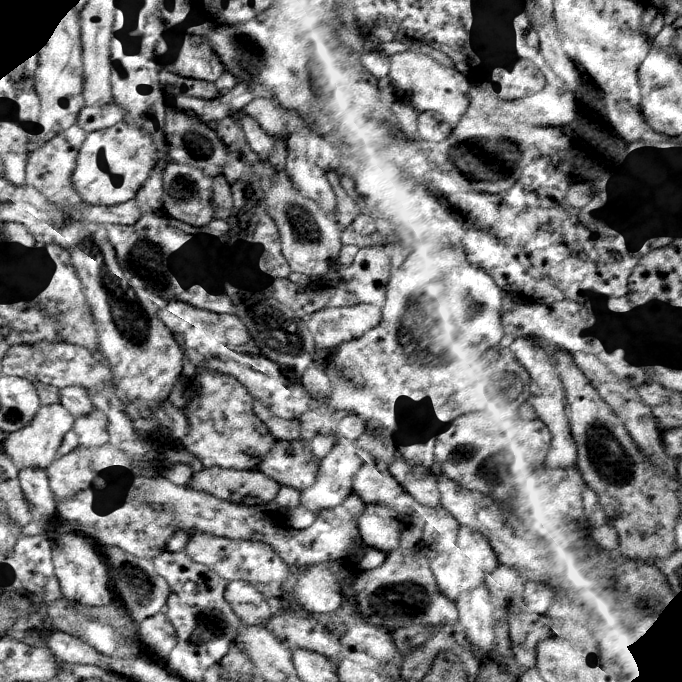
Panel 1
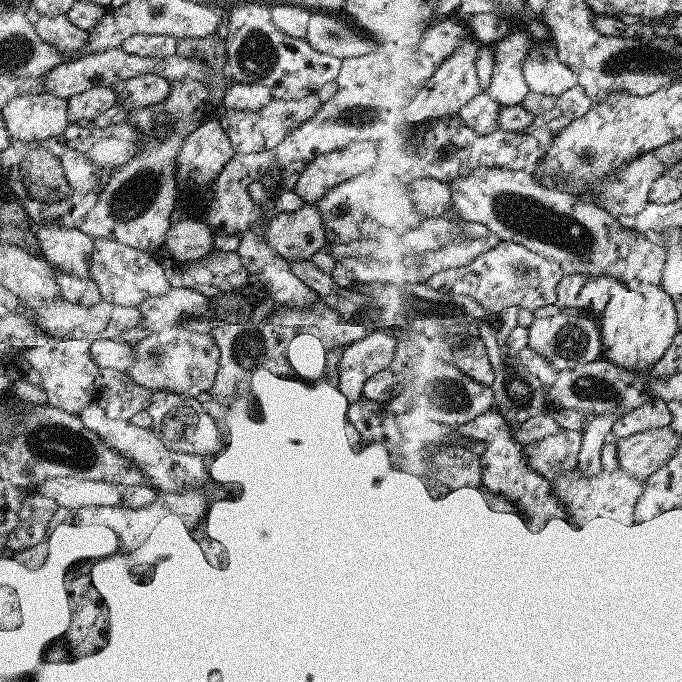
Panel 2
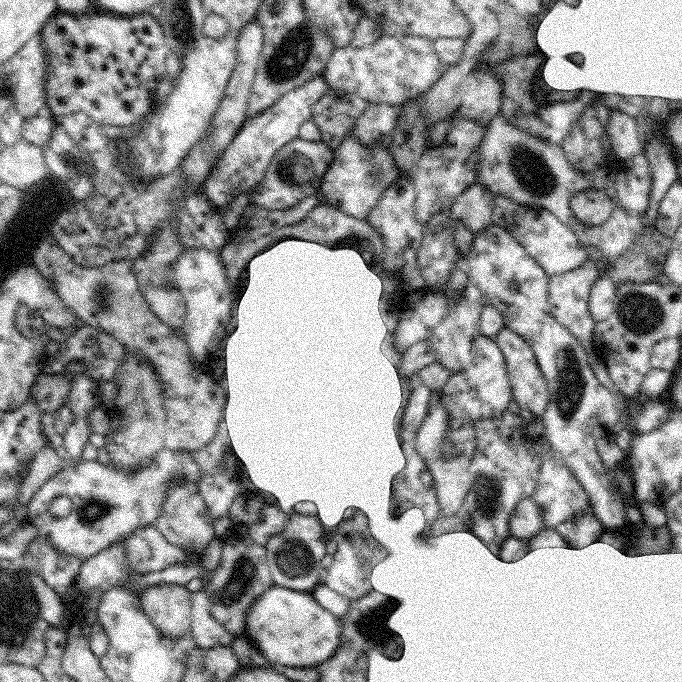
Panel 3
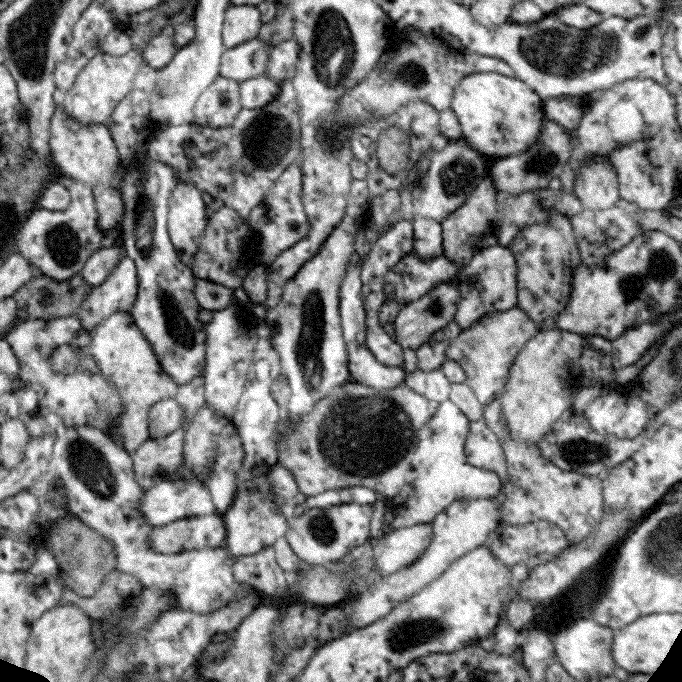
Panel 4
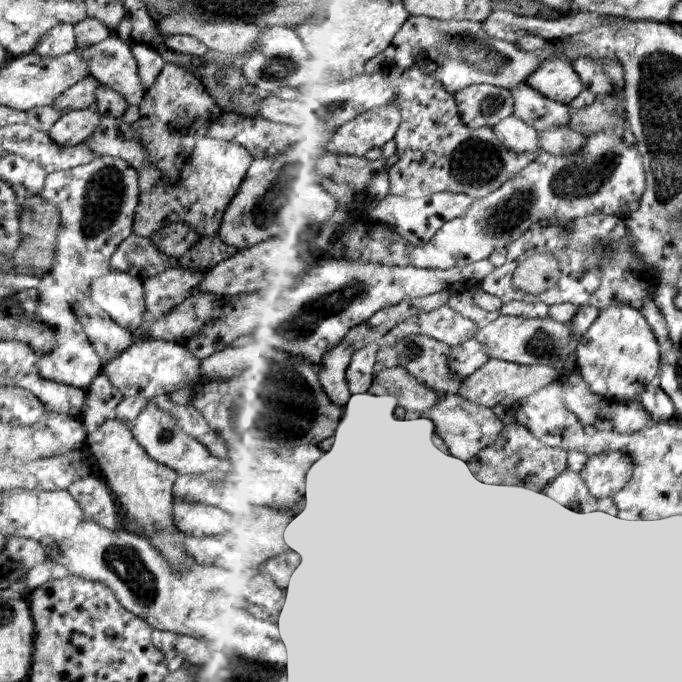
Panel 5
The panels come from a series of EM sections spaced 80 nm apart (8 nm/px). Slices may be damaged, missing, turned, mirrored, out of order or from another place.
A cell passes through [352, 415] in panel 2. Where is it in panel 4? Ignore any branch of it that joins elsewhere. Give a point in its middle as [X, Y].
[435, 384]

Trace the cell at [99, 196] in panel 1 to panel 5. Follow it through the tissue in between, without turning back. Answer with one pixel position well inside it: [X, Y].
[619, 357]

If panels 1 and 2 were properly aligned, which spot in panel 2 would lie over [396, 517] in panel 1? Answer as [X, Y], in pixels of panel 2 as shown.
[190, 260]

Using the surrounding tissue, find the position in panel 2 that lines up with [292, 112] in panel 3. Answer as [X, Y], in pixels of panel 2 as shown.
[125, 438]

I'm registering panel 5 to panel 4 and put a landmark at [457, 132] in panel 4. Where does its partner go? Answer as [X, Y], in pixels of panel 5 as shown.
[582, 322]

